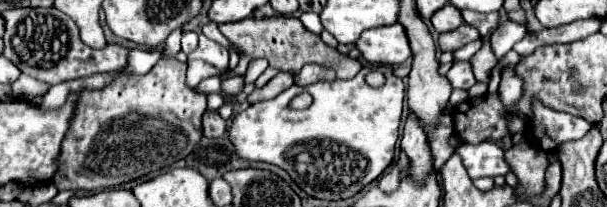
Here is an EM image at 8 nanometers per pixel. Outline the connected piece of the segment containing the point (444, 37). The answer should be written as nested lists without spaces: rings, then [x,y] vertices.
[[[461,25],[455,31],[441,33],[439,35],[439,47],[441,47],[441,51],[457,51],[463,45],[467,45],[469,41],[475,41],[475,39],[479,39],[477,29],[471,27],[471,25]]]

